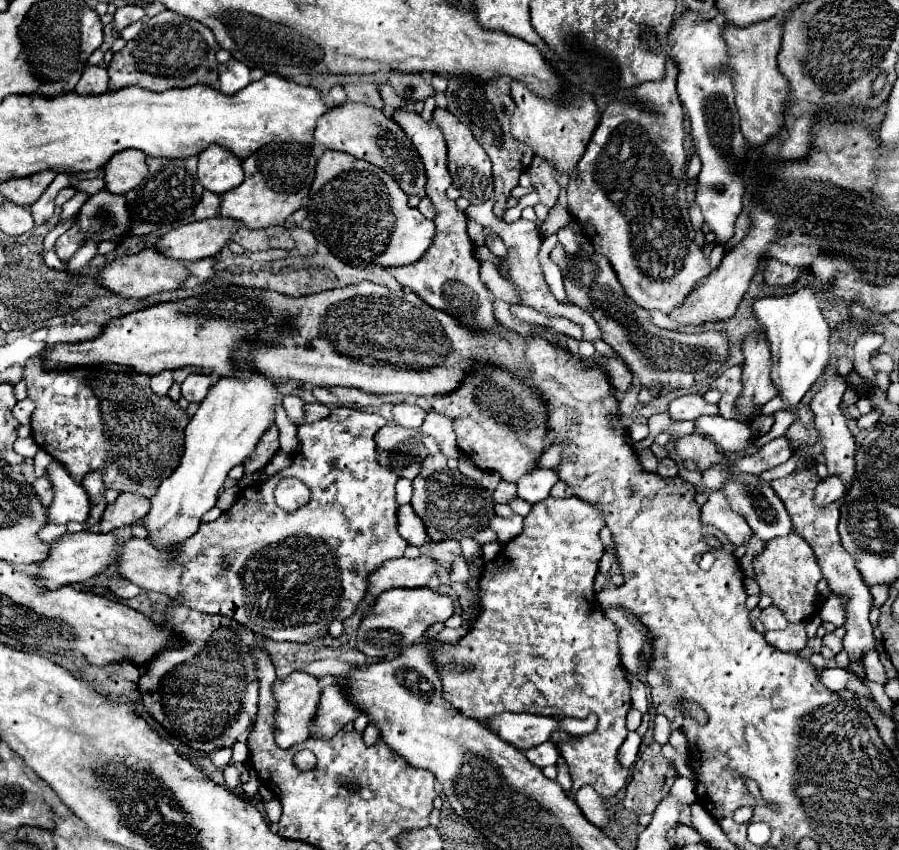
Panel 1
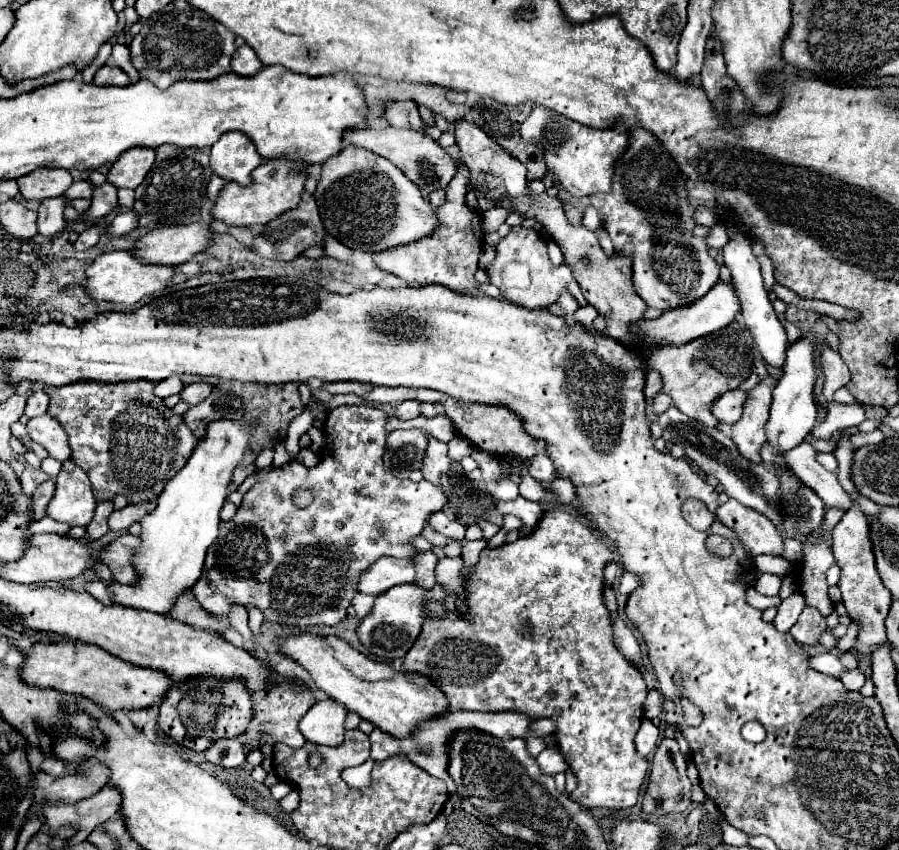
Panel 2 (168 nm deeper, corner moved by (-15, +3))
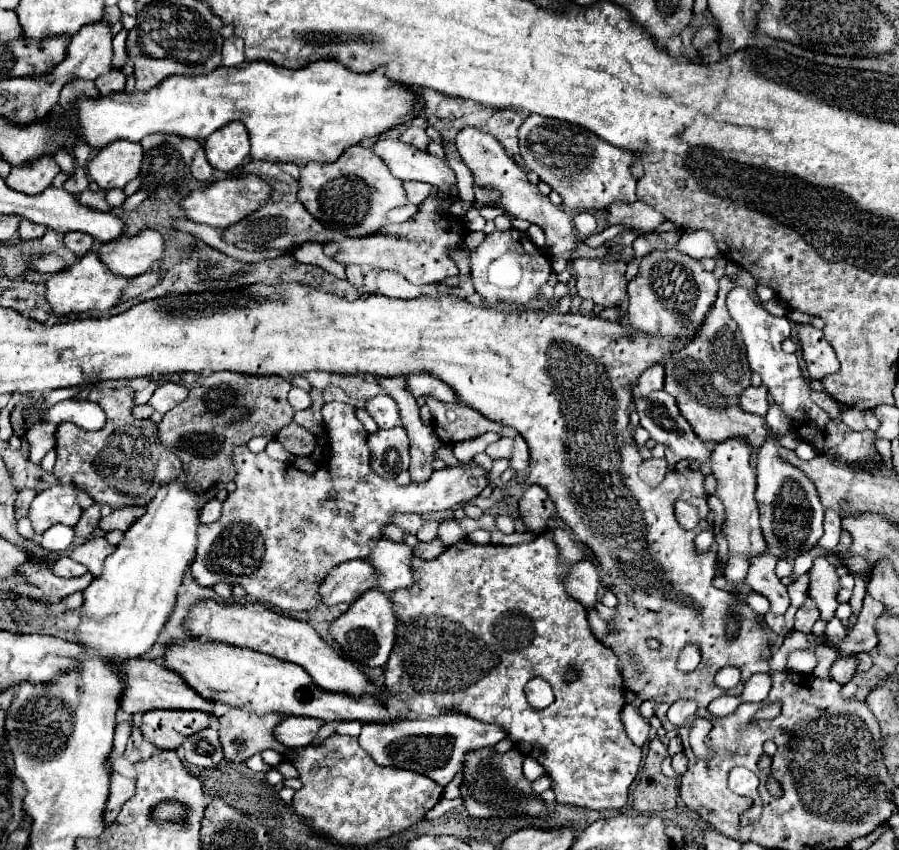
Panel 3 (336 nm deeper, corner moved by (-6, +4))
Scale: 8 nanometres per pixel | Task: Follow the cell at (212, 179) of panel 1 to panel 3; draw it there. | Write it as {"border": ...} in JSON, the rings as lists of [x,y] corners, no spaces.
{"border":[[[234,121],[218,131],[214,131],[206,141],[204,141],[206,157],[210,165],[218,171],[232,173],[240,165],[244,165],[250,157],[250,141],[248,141],[248,131],[242,123]]]}

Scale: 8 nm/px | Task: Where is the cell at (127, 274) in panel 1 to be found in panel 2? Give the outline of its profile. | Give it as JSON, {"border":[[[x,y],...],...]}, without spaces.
{"border":[[[107,252],[97,256],[95,262],[87,268],[85,290],[95,300],[107,300],[107,302],[131,306],[131,304],[137,304],[141,298],[167,288],[173,274],[175,274],[173,266],[139,262],[131,252]]]}

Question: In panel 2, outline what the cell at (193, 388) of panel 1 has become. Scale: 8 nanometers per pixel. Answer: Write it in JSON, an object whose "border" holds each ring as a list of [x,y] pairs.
{"border":[[[195,382],[195,384],[189,384],[189,386],[185,386],[183,388],[183,392],[181,392],[181,398],[187,402],[187,404],[199,404],[199,402],[203,402],[209,394],[211,394],[211,390],[213,390],[213,386],[211,384],[205,384],[205,382]]]}

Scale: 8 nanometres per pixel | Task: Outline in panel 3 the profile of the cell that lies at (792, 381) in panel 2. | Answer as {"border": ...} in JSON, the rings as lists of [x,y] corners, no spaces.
{"border":[[[770,405],[766,421],[770,429],[774,431],[776,439],[766,441],[762,449],[758,451],[756,501],[760,509],[760,525],[762,525],[762,533],[768,543],[768,549],[778,559],[796,559],[800,553],[818,547],[818,541],[822,537],[824,507],[820,503],[814,483],[800,469],[794,469],[790,463],[778,457],[778,447],[780,447],[778,437],[792,429],[792,421],[786,417],[786,413],[778,405]]]}

